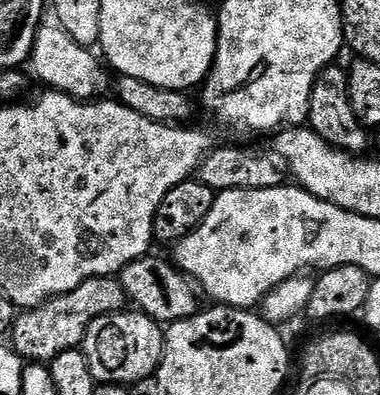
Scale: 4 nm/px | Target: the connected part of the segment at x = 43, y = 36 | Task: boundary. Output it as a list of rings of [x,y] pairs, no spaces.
[[[42,24],[37,28],[31,55],[32,77],[41,78],[42,87],[58,90],[78,100],[97,100],[108,95],[105,93],[111,90],[110,71],[103,65],[102,59],[90,47],[80,46],[60,24],[52,25]]]

